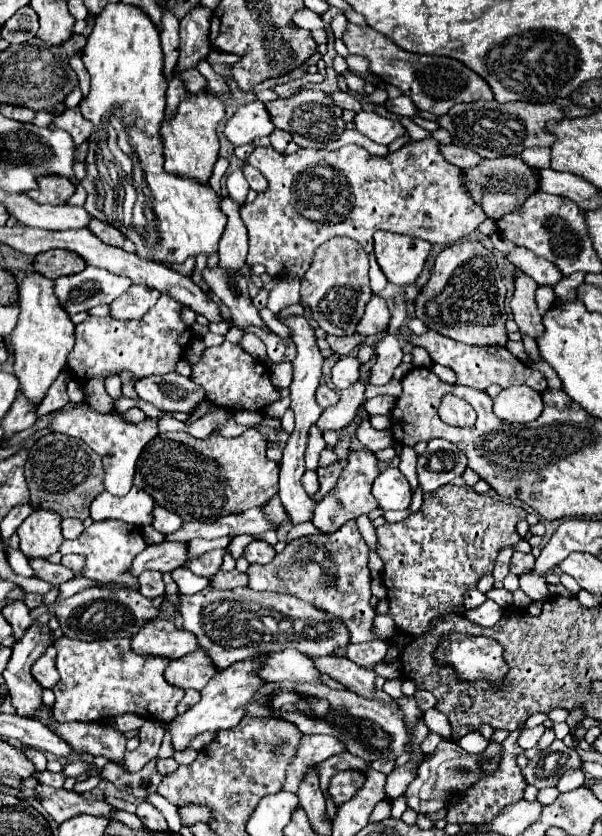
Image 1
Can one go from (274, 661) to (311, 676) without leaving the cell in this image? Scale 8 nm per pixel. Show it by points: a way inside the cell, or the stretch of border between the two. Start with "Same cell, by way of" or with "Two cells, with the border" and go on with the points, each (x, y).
Same cell, by way of (293, 665)

